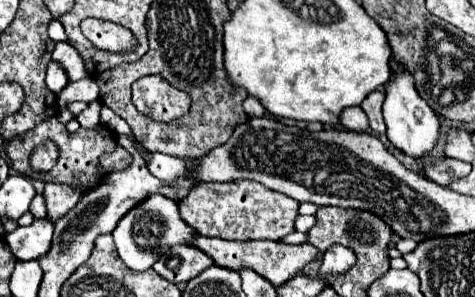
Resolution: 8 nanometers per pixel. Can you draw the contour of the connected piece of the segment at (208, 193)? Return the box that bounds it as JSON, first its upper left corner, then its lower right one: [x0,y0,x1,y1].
[177,180,297,240]

